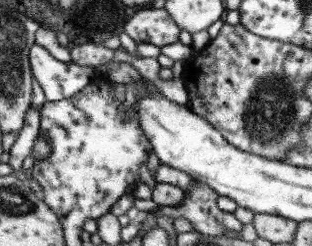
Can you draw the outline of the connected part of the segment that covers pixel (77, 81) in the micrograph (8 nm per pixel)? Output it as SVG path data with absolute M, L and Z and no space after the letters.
M36 43L29 47L28 66L32 79L41 87L45 101L54 102L74 96L93 80L94 68L59 62Z

